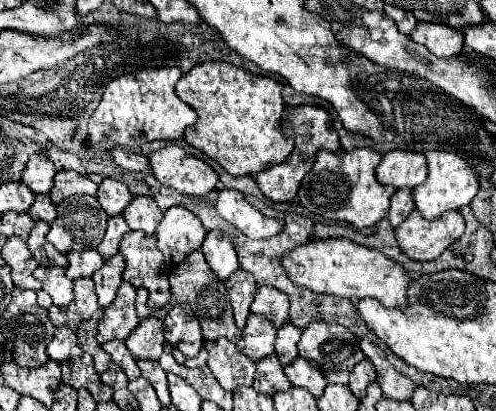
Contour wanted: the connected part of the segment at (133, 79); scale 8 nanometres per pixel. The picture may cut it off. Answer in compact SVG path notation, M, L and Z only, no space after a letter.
M177 67L141 68L135 74L125 74L115 80L111 80L105 86L101 104L97 106L95 114L89 120L89 142L115 142L117 146L139 146L143 142L153 140L181 140L187 126L191 126L197 120L195 110L185 104L175 94L175 82L181 78L181 70Z

